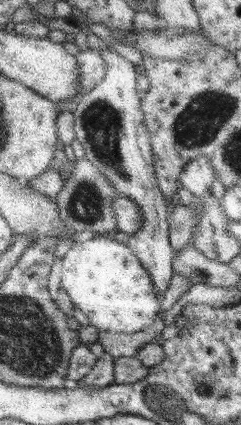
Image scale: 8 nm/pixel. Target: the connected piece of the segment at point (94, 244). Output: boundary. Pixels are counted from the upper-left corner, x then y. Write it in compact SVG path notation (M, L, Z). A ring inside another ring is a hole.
M109 235L74 242L62 257L61 283L73 305L81 309L90 326L107 333L143 331L157 319L160 297L146 267L127 247Z

